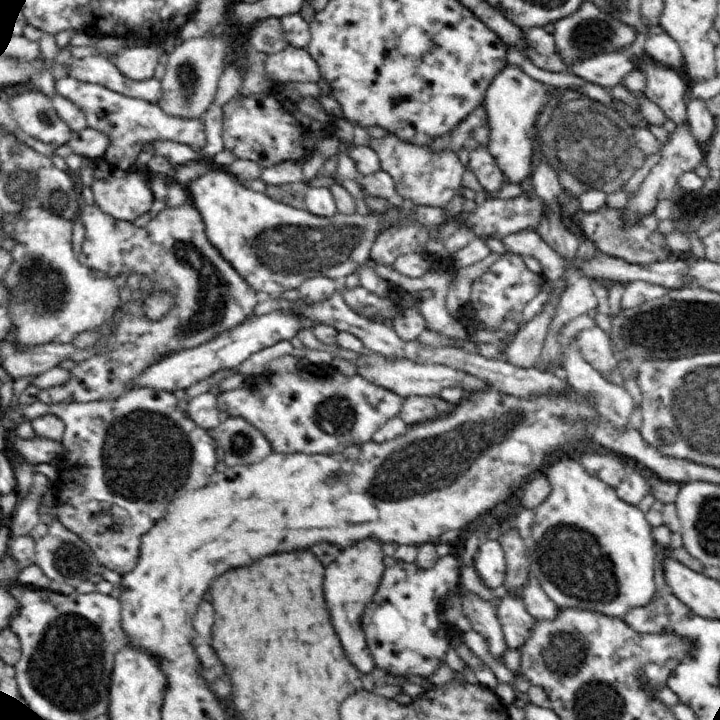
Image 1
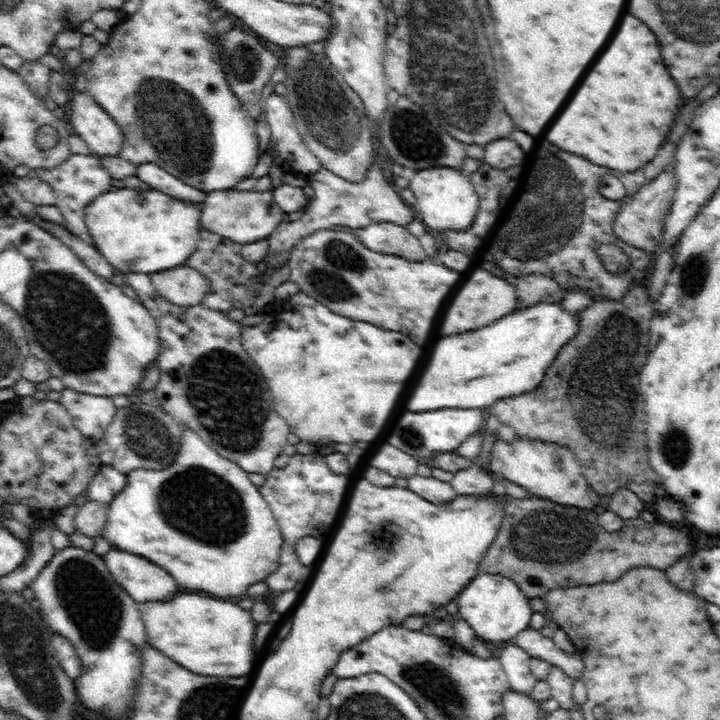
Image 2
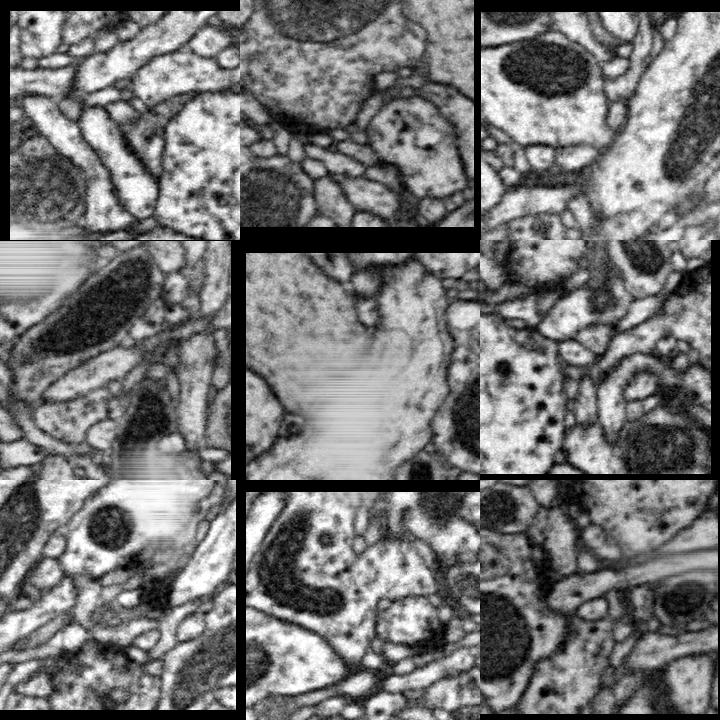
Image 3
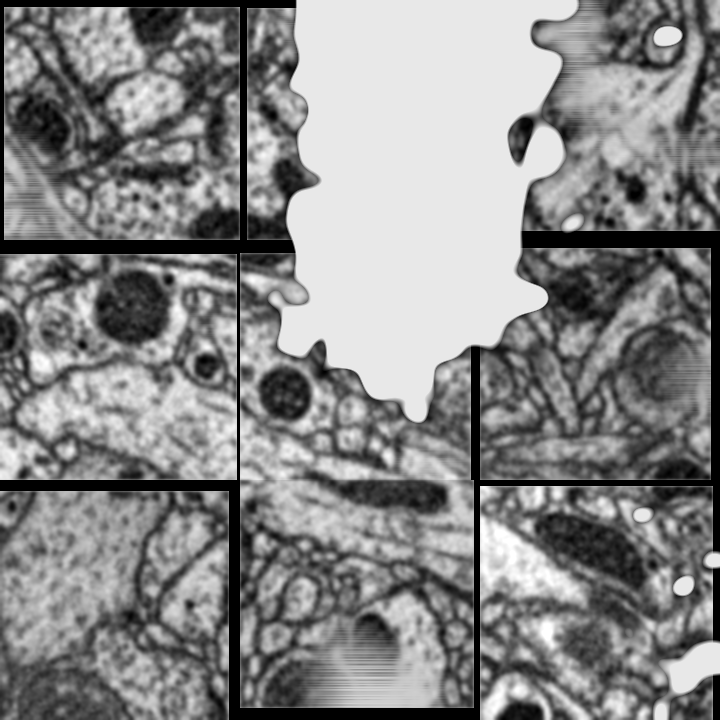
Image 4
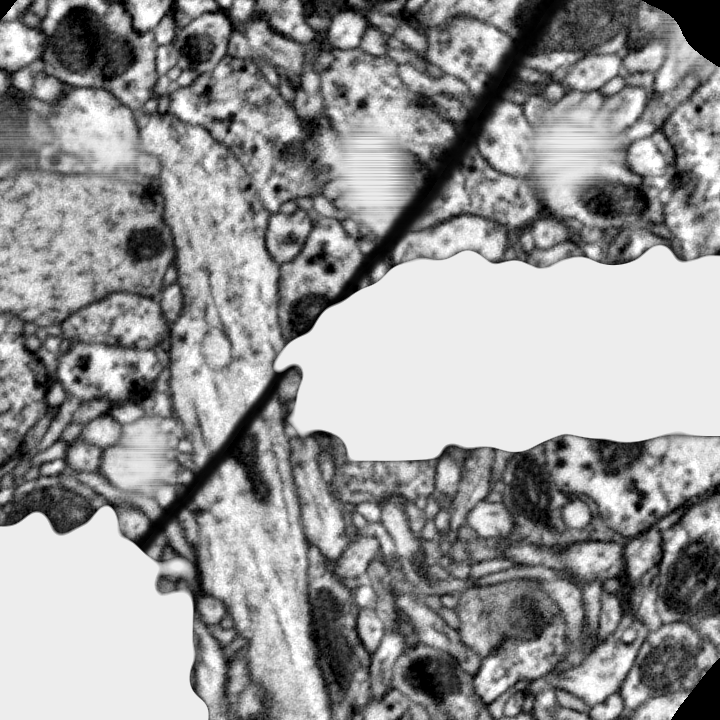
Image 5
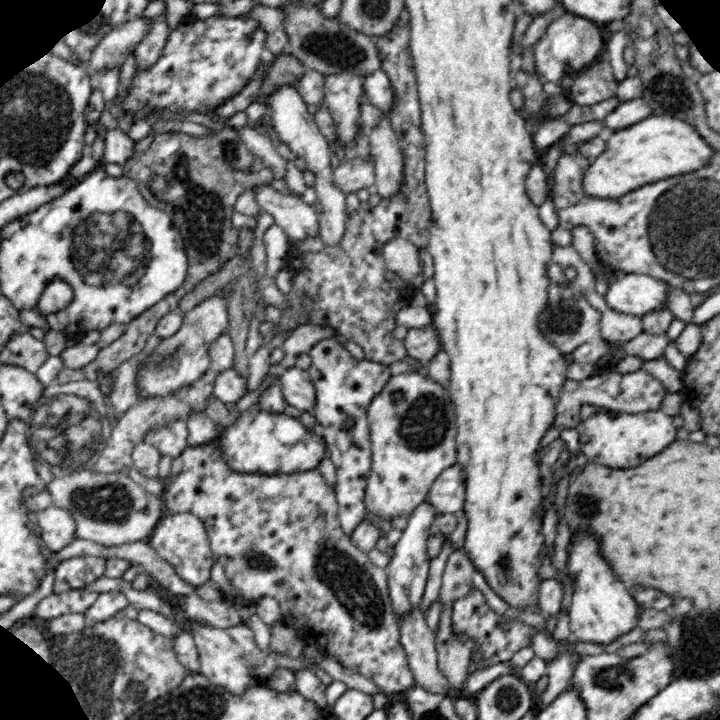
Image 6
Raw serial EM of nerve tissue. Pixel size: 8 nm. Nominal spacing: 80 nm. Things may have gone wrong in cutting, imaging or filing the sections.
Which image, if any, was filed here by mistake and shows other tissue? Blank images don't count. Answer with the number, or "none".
2

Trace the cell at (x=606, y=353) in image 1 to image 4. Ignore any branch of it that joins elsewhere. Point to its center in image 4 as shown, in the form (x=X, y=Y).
(x=532, y=492)

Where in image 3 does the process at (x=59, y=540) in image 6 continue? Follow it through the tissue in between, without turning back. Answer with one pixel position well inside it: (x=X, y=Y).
(x=695, y=240)

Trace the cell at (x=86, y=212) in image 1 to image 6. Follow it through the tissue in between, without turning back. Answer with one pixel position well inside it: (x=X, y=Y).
(x=275, y=535)

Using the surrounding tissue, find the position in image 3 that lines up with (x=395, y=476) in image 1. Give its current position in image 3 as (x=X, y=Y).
(x=25, y=510)

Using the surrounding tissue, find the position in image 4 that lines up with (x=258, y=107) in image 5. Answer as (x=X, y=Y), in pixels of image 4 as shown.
(x=80, y=317)

